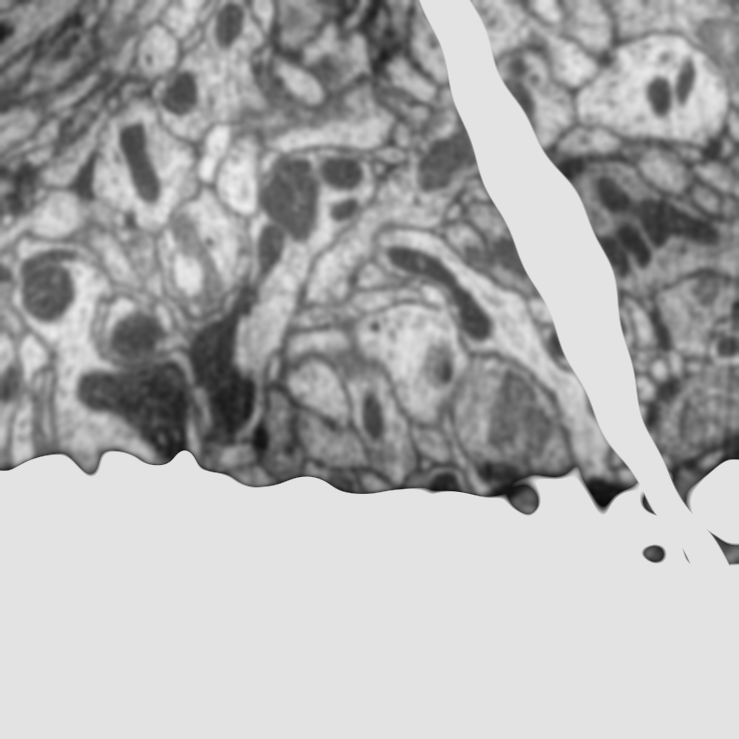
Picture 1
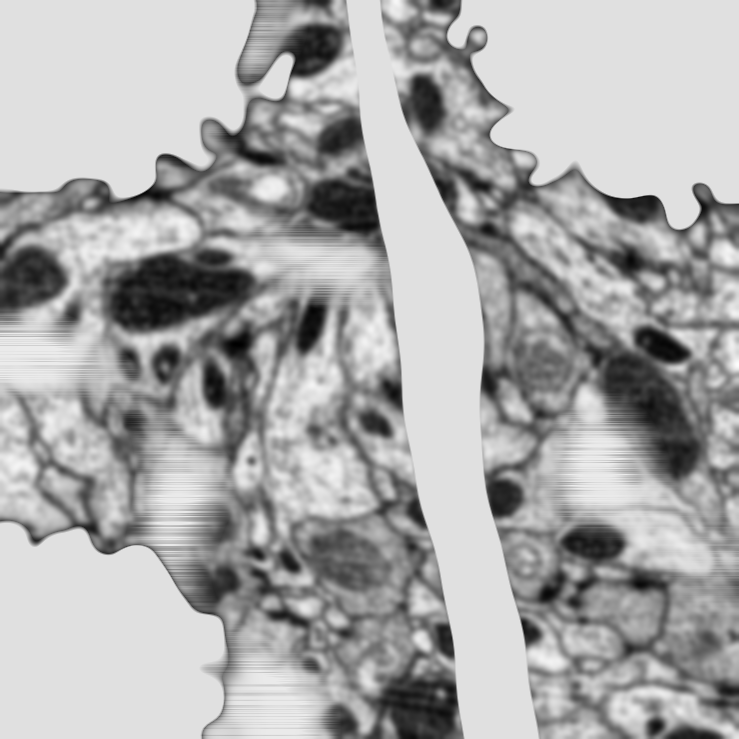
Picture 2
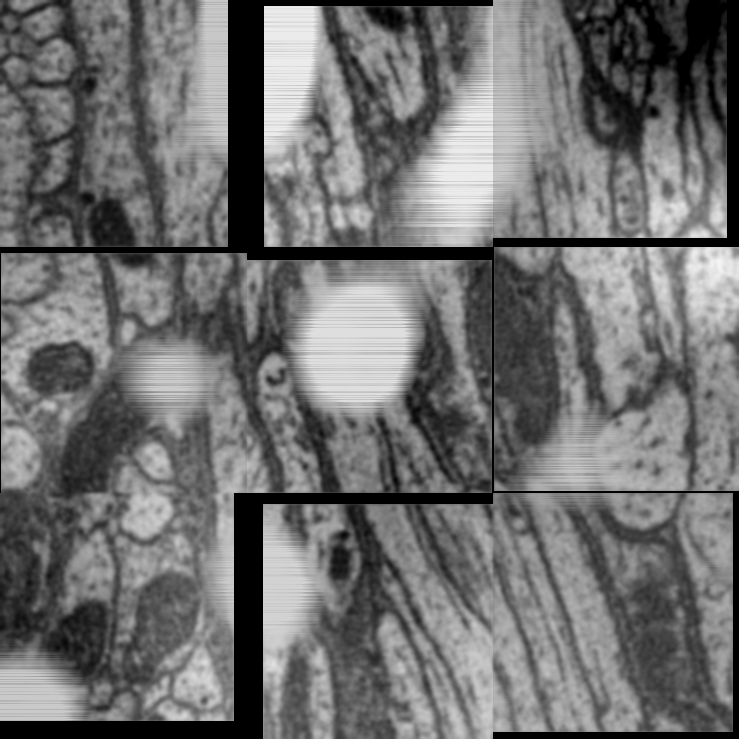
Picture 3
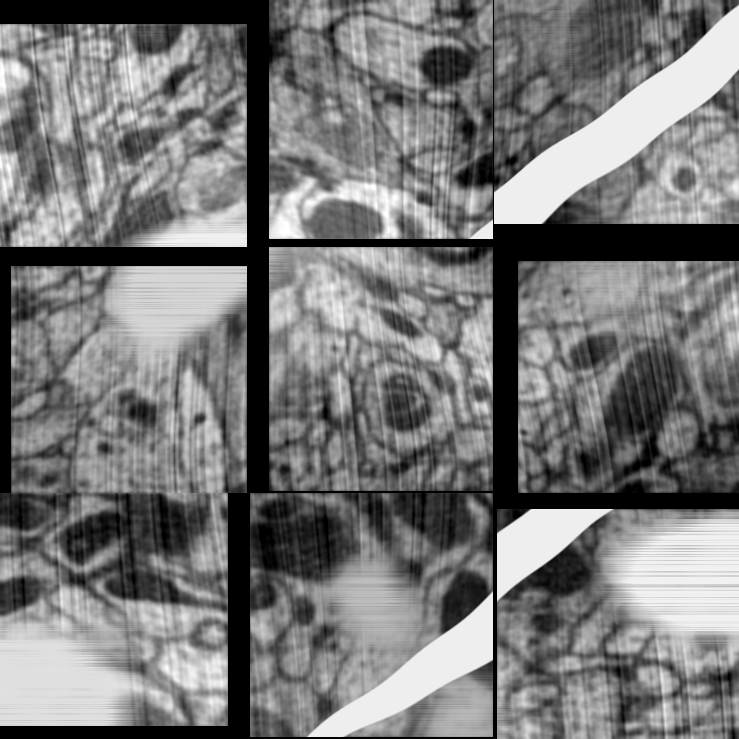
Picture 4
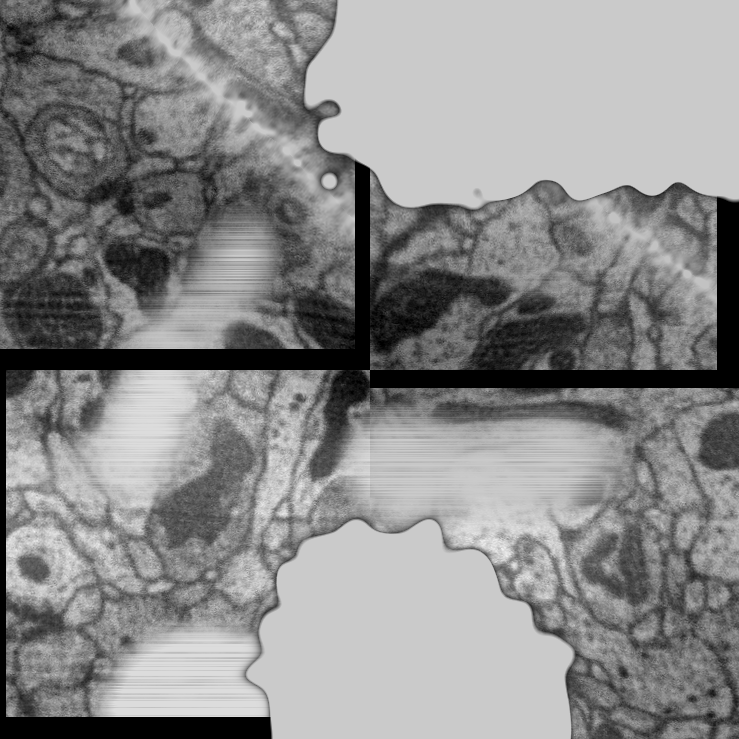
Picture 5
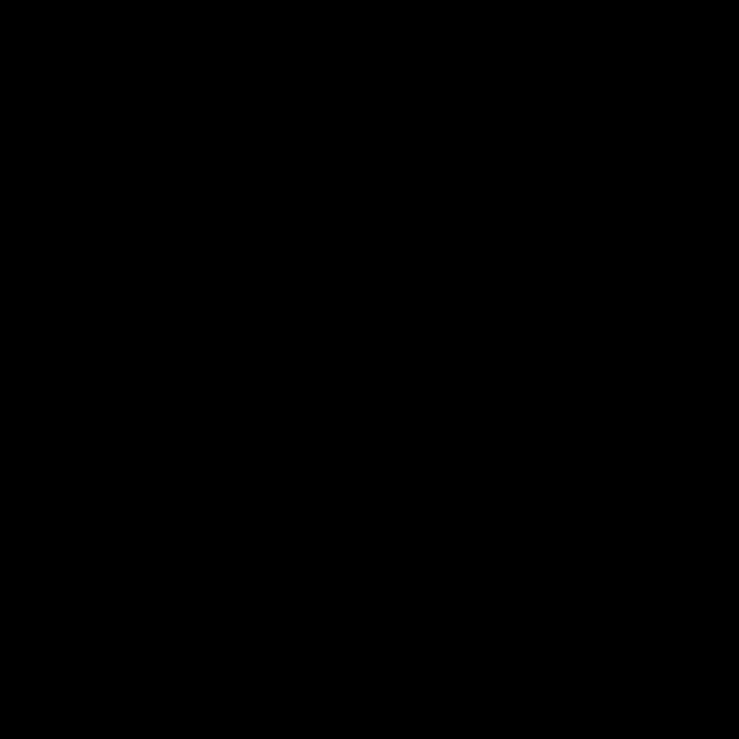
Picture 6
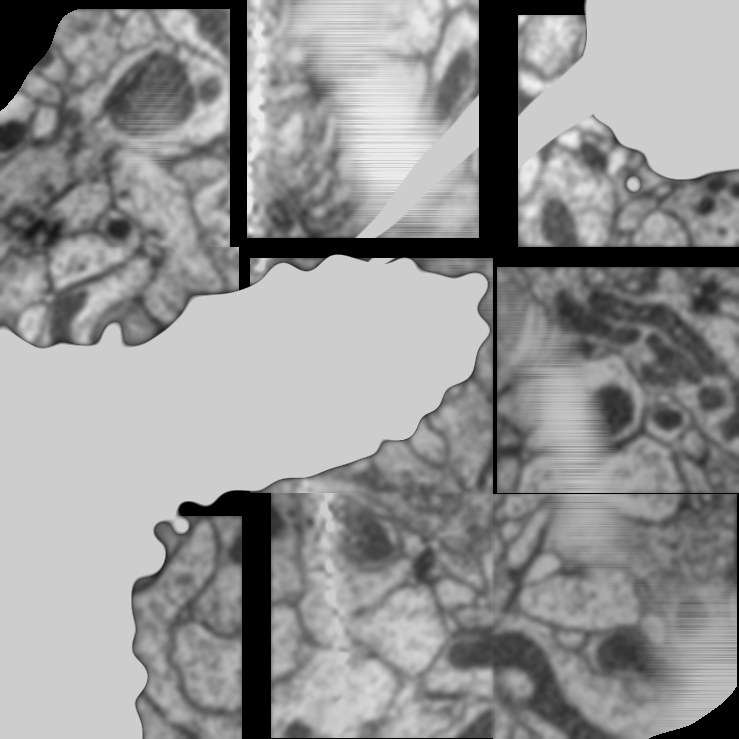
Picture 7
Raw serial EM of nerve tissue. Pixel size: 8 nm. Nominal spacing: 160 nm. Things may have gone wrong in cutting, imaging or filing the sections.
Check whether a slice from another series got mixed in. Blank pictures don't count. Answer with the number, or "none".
3

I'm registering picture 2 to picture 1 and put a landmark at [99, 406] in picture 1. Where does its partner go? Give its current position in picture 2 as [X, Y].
[445, 95]

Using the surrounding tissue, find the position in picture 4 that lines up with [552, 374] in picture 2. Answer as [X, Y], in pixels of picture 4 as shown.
[733, 385]

